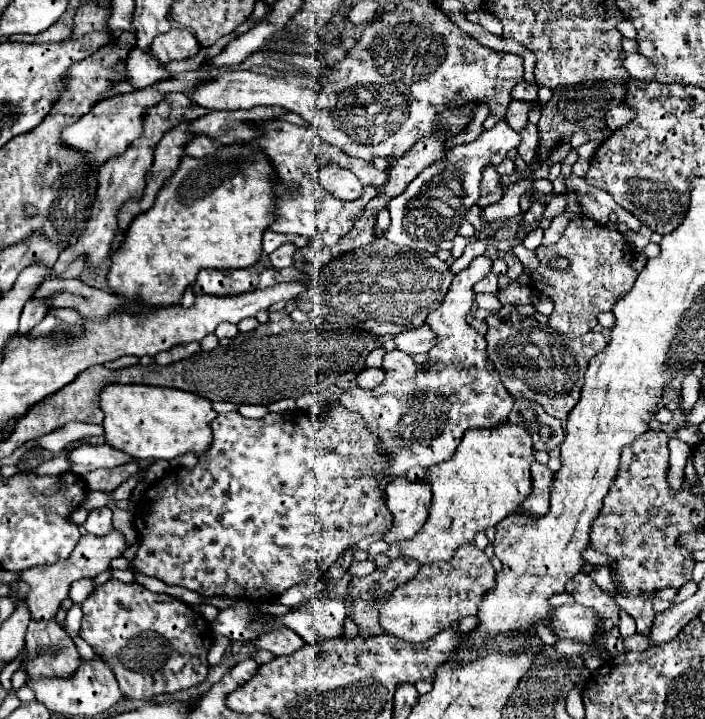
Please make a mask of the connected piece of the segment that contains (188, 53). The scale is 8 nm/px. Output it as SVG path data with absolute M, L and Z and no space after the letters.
M172 28L170 32L156 36L150 50L162 64L168 64L172 60L184 60L184 58L196 56L196 52L200 50L200 44L190 30Z

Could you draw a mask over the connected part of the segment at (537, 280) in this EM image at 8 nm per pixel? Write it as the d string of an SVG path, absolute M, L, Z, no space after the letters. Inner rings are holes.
M580 216L568 222L562 238L550 248L540 246L536 250L540 266L530 274L530 286L540 294L546 294L554 302L554 312L548 320L548 326L566 334L582 336L598 324L598 314L612 310L618 296L628 292L638 278L632 270L634 252L624 248L624 240L618 232L612 232L608 226L598 224L588 216ZM556 256L566 256L570 266L566 270L548 268L548 260Z

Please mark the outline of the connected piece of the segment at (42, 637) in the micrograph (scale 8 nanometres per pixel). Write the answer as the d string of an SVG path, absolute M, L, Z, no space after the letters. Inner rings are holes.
M54 620L48 622L30 622L26 632L26 648L24 648L22 664L28 676L72 676L76 668L80 666L80 654L76 650L74 640L64 632L60 624Z

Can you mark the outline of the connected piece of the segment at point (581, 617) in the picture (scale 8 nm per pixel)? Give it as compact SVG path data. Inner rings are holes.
M564 604L550 614L550 628L558 638L570 638L582 644L590 644L594 636L598 616L580 604Z

